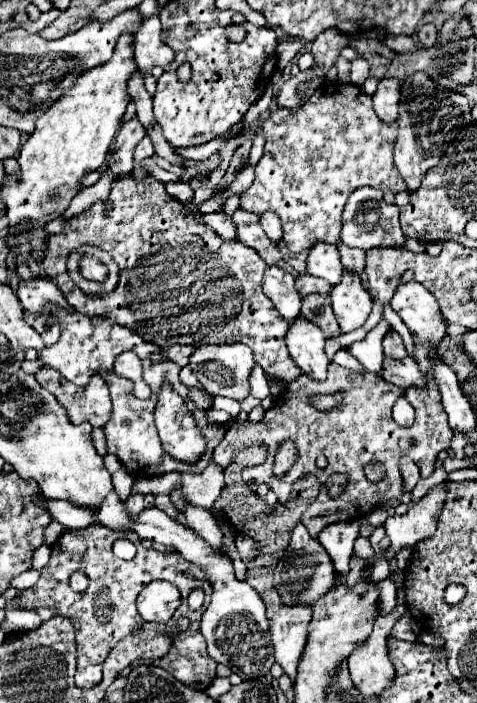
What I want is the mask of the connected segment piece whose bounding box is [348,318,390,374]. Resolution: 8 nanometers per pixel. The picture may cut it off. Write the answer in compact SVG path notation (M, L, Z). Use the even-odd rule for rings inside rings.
M382 318L368 334L364 340L360 342L354 342L348 346L348 352L368 370L368 372L374 372L374 374L380 374L380 368L382 368L382 360L384 360L384 354L382 354L382 338L386 336L390 324Z

